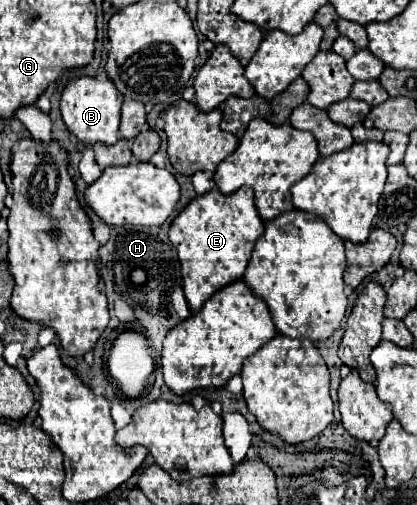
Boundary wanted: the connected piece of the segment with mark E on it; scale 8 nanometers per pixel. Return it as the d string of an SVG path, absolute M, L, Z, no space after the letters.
M214 187L192 199L176 215L168 235L182 263L182 287L192 313L196 313L214 291L244 277L252 247L262 233L264 221L258 217L254 191L250 187L240 187L232 195L224 195Z

